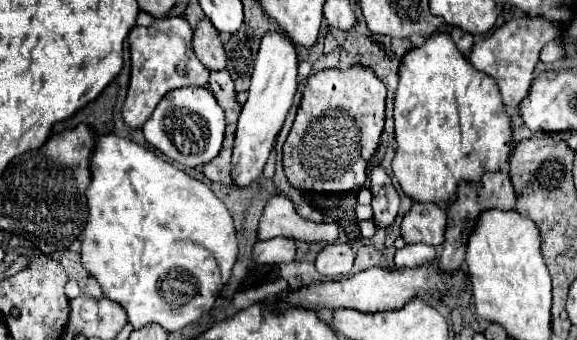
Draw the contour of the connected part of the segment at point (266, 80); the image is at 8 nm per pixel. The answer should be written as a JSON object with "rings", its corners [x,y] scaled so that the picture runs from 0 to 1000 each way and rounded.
{"rings":[[[461,91],[451,121],[447,168],[437,209],[433,285],[419,315],[412,379],[409,379],[406,456],[402,456],[402,526],[412,556],[430,550],[454,509],[461,485],[478,397],[485,391],[499,321],[506,315],[506,291],[513,279],[513,256],[516,256],[513,203],[516,203],[516,156],[510,126],[485,91]]]}

